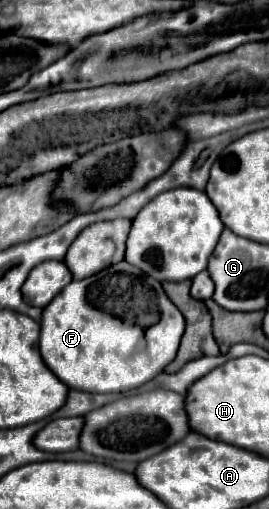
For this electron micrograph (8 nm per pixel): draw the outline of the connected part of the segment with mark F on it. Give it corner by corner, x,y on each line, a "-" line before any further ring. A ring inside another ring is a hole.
120,261
118,265
112,265
96,273
94,277
72,281
70,285
66,285
66,289
62,289
62,293
58,293
58,297
54,297
54,301
44,307
40,327
42,359
62,383
66,383
70,389
88,393
124,393
154,379
176,357
180,337
184,333
184,317
178,307
168,299
160,281
150,277
146,281
146,275
138,267
130,265
128,261

